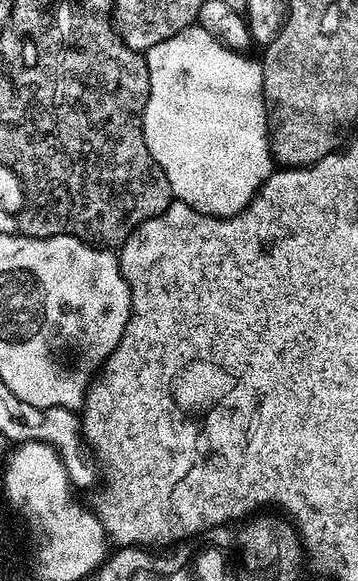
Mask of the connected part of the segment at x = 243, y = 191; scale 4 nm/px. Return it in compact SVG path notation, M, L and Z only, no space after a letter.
M194 25L175 33L172 40L159 41L159 45L152 47L149 53L154 61L160 55L189 55L189 59L181 59L181 67L185 67L185 71L177 71L177 75L173 75L173 79L181 79L181 83L177 83L177 87L166 87L165 95L173 91L173 123L169 123L169 111L165 111L161 119L149 113L147 122L142 125L142 131L145 138L152 138L154 135L157 139L169 139L169 135L181 135L181 147L185 147L185 155L173 155L173 147L166 147L164 155L158 156L156 161L161 162L160 167L168 171L191 167L189 171L193 171L197 179L205 181L205 202L199 206L203 214L239 215L275 171L269 109L265 105L263 89L263 69L256 58L248 59L248 54L218 46L217 52L212 55L209 46L209 34Z

